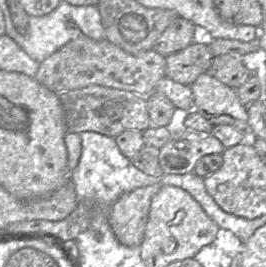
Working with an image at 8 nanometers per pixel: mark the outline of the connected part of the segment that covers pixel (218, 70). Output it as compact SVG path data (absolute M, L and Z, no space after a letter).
M224 54L212 59L206 73L235 89L244 84L250 71L244 66L242 55Z

